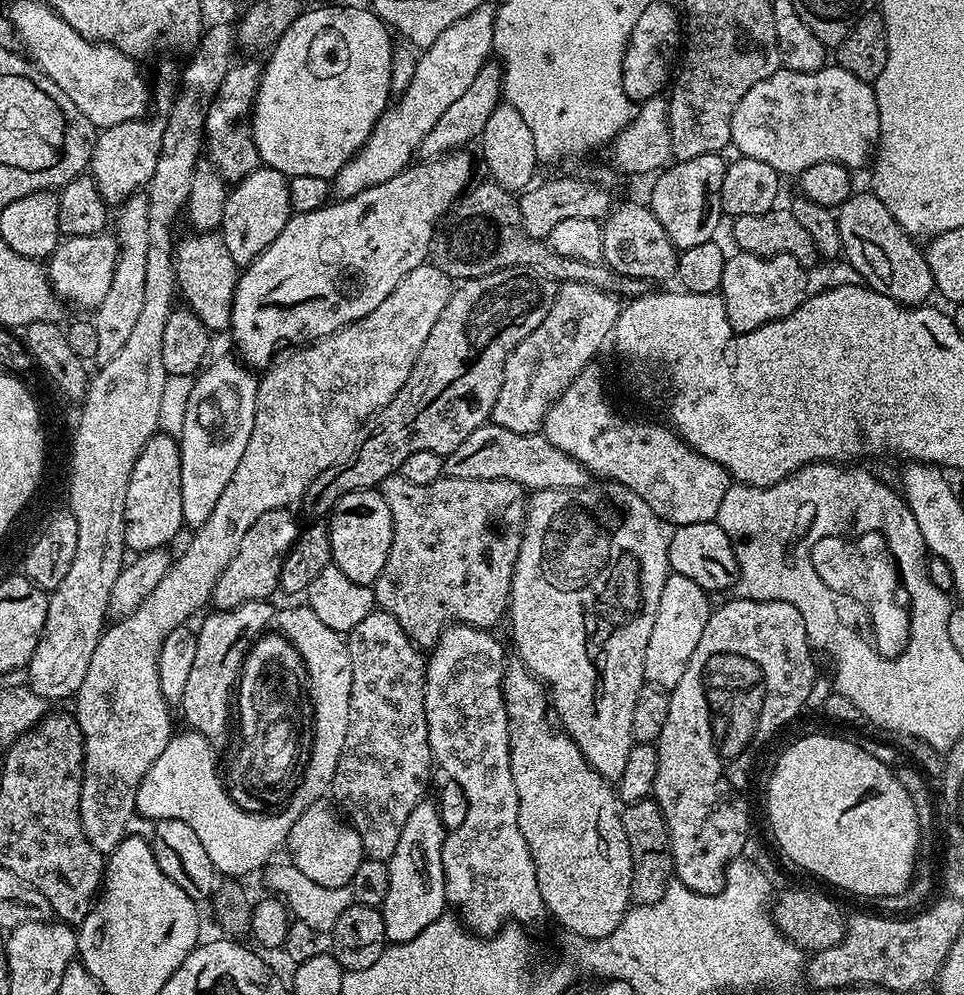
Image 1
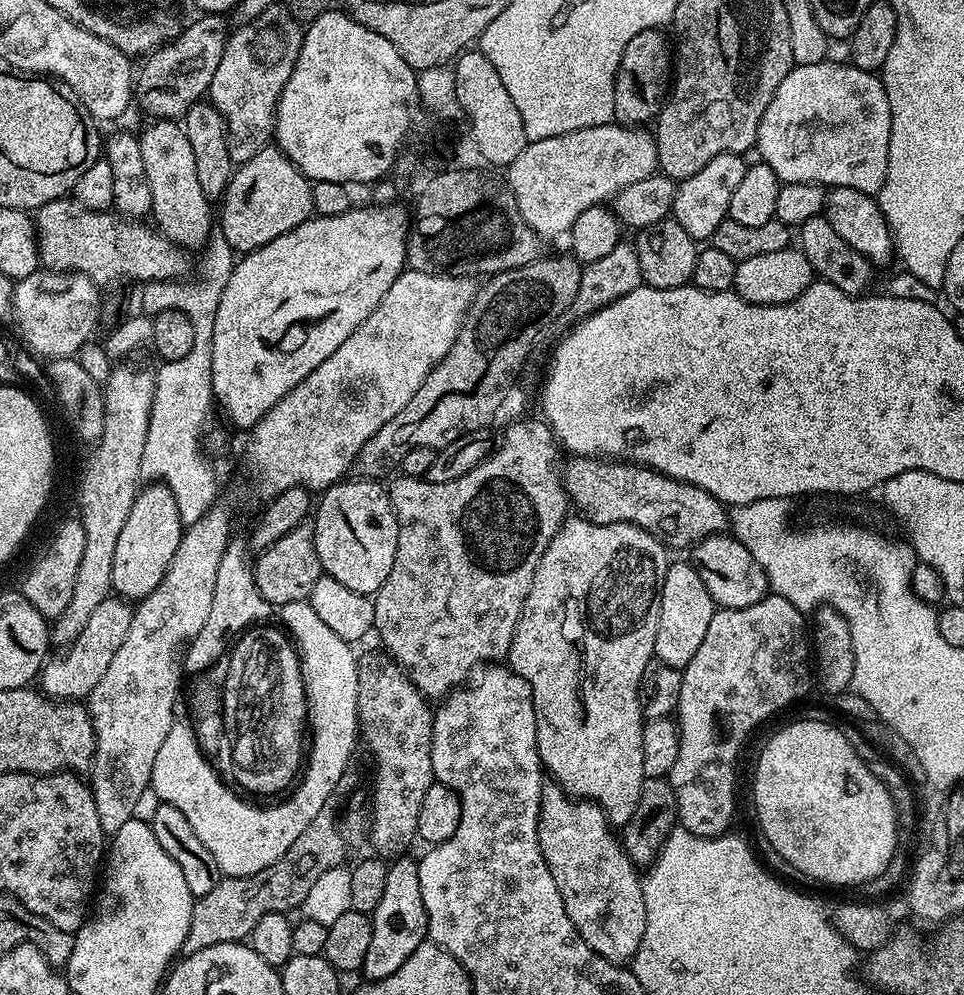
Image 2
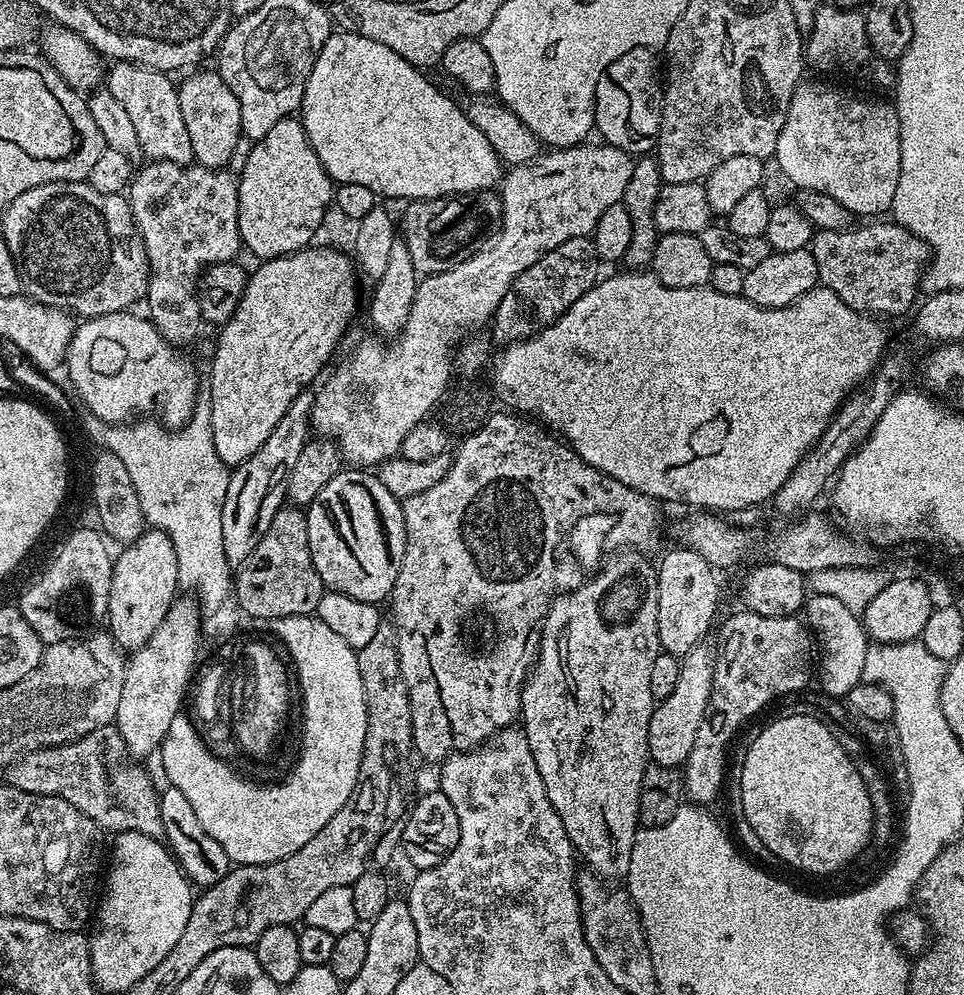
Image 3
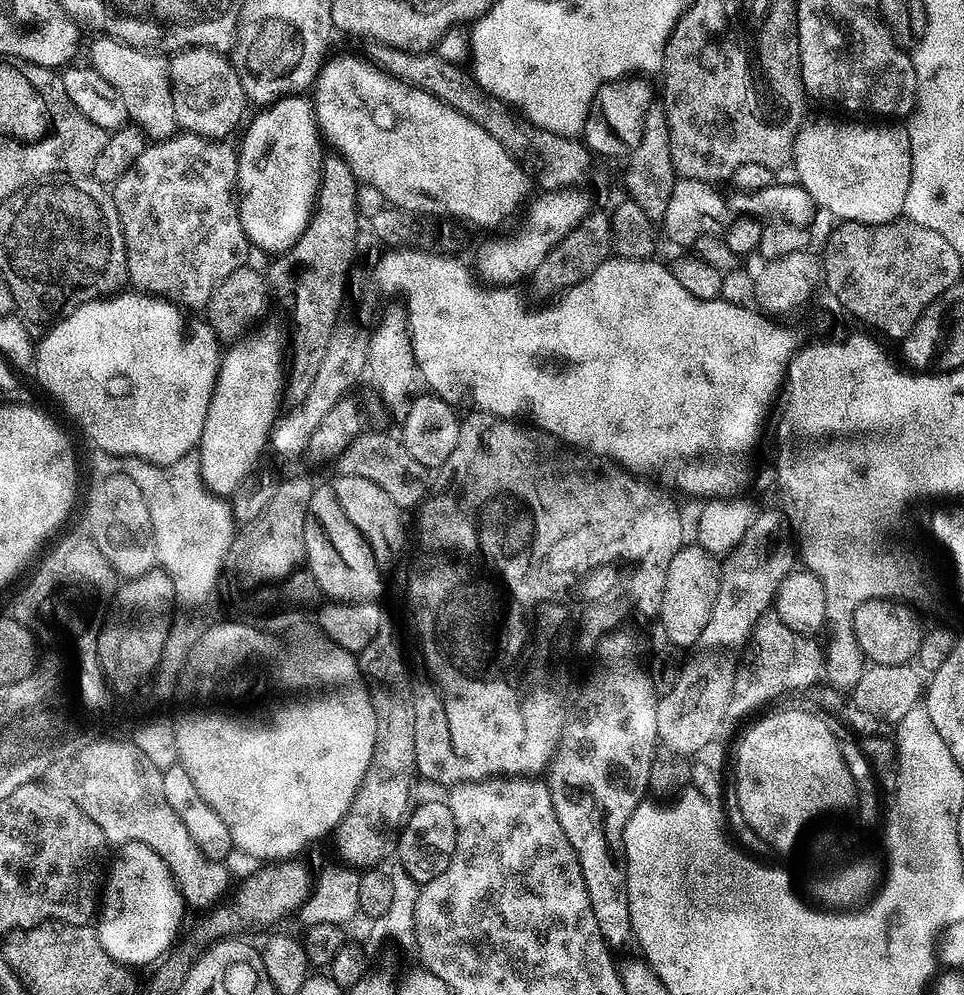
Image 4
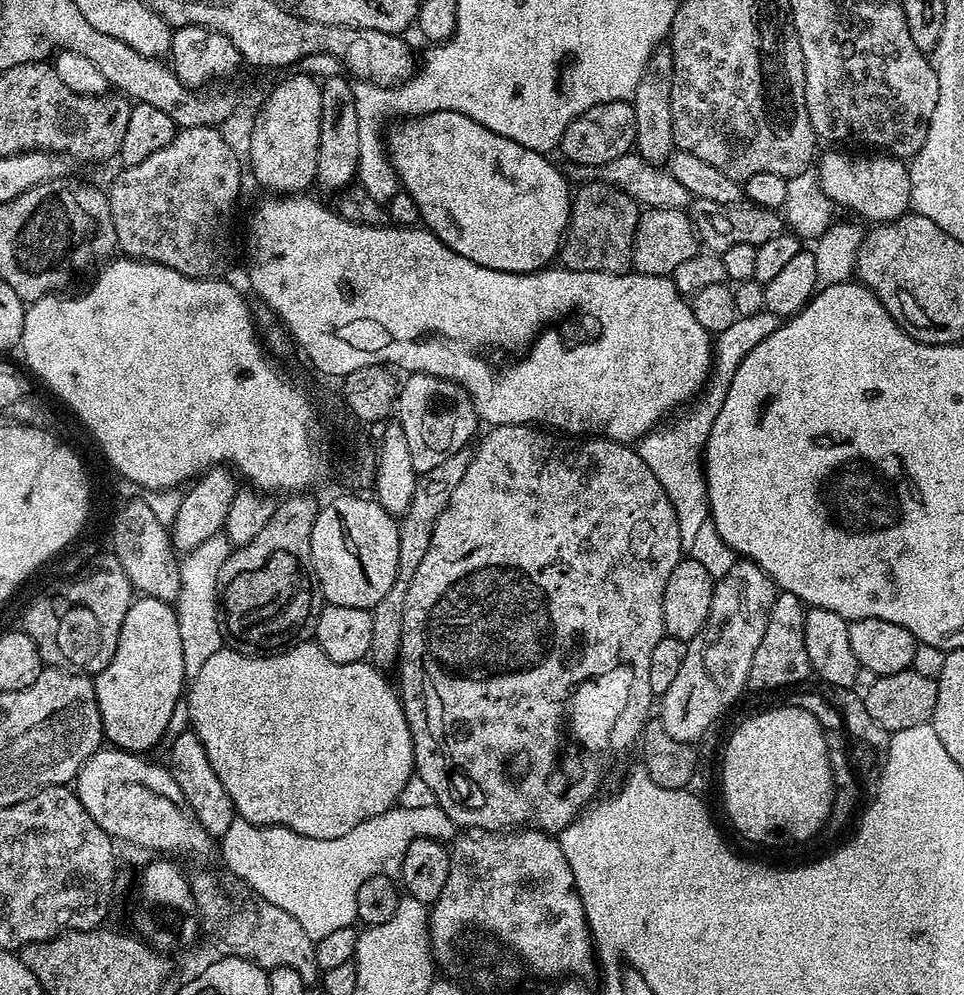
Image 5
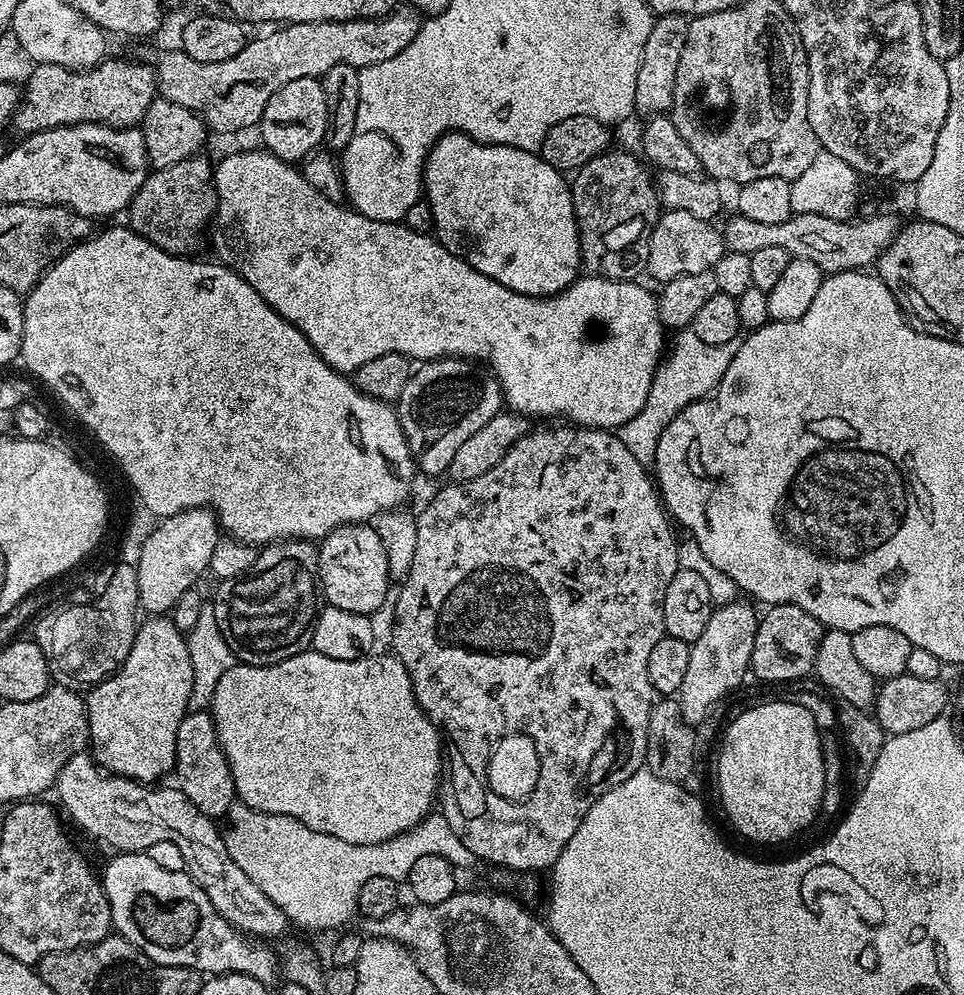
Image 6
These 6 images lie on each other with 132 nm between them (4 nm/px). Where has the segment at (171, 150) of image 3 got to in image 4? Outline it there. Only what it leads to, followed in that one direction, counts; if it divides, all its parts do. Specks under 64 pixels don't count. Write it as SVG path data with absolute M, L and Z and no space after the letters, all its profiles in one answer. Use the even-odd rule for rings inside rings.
M109 34L97 35L92 44L91 67L96 69L110 86L122 94L122 102L126 102L129 121L135 122L155 141L166 140L177 131L174 114L174 94L168 69L169 57L155 50L136 48L133 44L125 44Z

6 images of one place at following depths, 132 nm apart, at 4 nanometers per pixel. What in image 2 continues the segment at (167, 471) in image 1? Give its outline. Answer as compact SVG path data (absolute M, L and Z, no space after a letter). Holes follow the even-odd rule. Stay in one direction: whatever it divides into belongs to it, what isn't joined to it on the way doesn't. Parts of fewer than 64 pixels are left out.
M152 482L141 487L114 549L112 592L128 602L146 599L162 578L166 578L166 570L178 550L178 542L184 537L185 527L178 512L178 502L166 485Z

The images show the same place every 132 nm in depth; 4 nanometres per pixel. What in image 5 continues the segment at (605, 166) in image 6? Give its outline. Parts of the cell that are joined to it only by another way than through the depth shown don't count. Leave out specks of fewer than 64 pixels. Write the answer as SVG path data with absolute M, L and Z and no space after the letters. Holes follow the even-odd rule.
M584 182L572 196L568 228L558 253L563 267L575 272L619 272L632 268L632 239L642 208L622 190L599 182Z

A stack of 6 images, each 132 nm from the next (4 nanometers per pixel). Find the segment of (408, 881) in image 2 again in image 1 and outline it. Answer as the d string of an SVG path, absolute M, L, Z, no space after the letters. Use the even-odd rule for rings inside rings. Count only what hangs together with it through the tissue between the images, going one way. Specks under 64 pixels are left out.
M425 798L410 810L410 818L406 818L406 826L402 826L402 834L398 838L398 846L386 863L390 874L390 890L386 890L386 898L382 905L386 938L389 945L405 944L430 922L445 915L448 895L444 881L442 866L442 850L446 829L442 826L442 818L436 809L435 799Z

